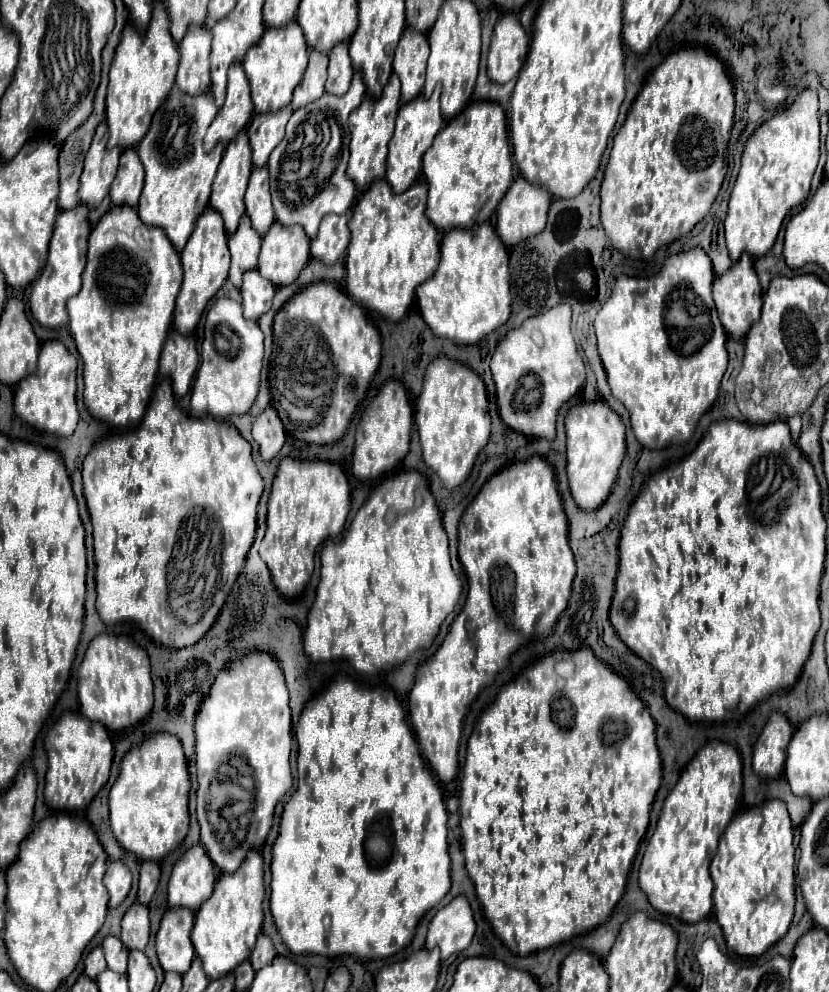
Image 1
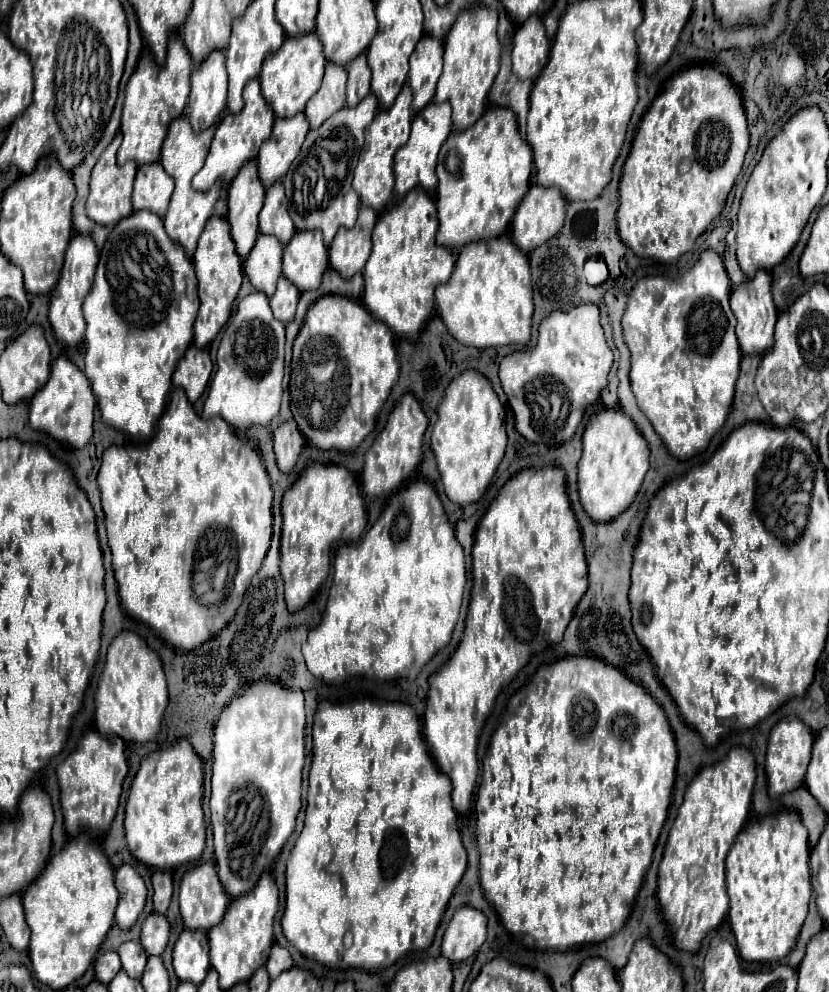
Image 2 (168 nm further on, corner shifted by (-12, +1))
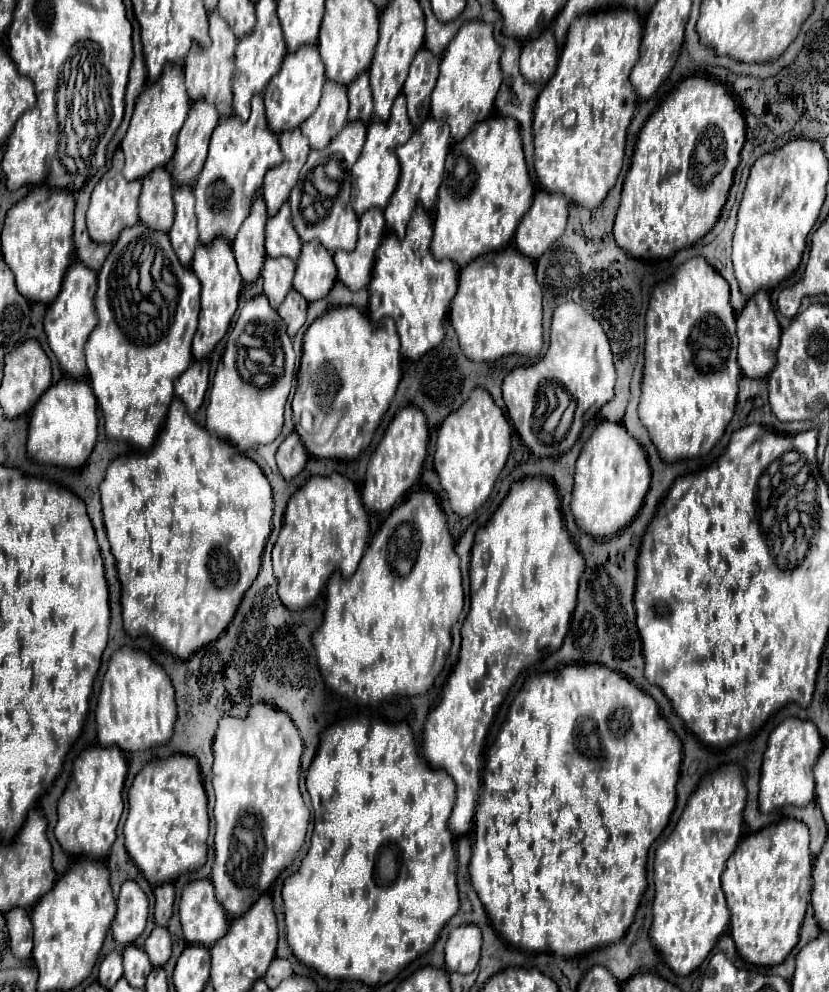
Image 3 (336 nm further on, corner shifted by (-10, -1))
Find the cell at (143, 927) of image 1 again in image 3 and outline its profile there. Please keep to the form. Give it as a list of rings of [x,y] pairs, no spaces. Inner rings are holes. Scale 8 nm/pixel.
[[[154,927],[146,939],[144,951],[148,953],[152,965],[164,965],[172,953],[172,939],[166,927]]]

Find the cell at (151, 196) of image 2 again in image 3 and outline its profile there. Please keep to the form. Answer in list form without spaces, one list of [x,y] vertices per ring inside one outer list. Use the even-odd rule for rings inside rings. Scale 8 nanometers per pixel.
[[[160,167],[142,177],[142,193],[138,199],[138,215],[150,229],[170,231],[174,219],[172,203],[172,175],[168,169]]]

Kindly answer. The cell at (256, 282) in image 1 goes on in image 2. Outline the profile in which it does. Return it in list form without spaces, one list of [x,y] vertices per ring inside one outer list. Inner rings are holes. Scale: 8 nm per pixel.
[[[280,277],[276,293],[270,297],[270,305],[274,309],[274,317],[288,323],[296,315],[296,305],[300,299],[300,291],[286,277]]]

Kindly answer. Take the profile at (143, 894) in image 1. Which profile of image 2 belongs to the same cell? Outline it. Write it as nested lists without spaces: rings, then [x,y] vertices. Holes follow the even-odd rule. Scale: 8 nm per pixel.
[[[156,871],[152,875],[152,885],[154,885],[154,895],[152,895],[154,911],[164,915],[168,905],[170,905],[170,899],[172,899],[172,875],[170,875],[170,871]]]

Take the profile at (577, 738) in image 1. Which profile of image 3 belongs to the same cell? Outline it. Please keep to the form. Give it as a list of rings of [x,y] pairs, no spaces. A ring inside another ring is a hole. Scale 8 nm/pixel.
[[[566,665],[528,679],[510,705],[508,717],[488,751],[482,777],[482,793],[474,815],[474,855],[470,861],[472,887],[496,931],[512,945],[528,951],[544,951],[572,957],[596,947],[616,943],[634,921],[638,903],[646,891],[646,859],[650,845],[664,831],[676,803],[676,783],[682,761],[682,743],[662,719],[656,701],[632,685],[626,677],[602,665]]]

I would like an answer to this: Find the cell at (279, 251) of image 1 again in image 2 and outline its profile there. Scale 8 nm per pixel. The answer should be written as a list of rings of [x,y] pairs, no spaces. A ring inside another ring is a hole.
[[[298,231],[284,247],[284,277],[296,283],[300,291],[320,287],[320,275],[328,269],[328,249],[320,231]]]

